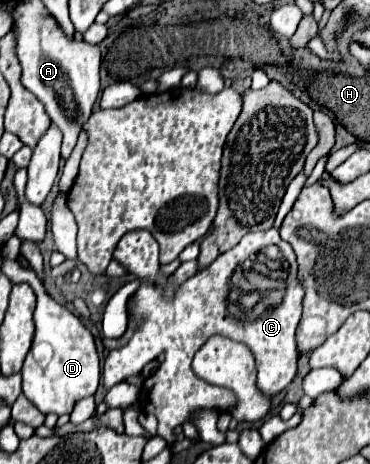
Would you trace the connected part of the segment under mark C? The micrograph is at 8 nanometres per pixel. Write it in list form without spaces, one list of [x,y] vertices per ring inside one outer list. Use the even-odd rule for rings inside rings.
[[[272,227],[268,231],[250,232],[244,236],[244,239],[230,251],[226,251],[222,257],[218,257],[212,265],[208,265],[206,269],[198,271],[194,277],[186,279],[184,283],[180,283],[178,287],[174,287],[174,295],[172,299],[168,299],[164,295],[164,289],[166,289],[166,281],[168,277],[162,277],[160,275],[160,265],[158,265],[158,249],[156,249],[156,239],[148,233],[148,231],[130,231],[126,233],[120,243],[116,245],[114,249],[114,255],[112,259],[116,259],[130,275],[134,275],[134,279],[140,281],[140,287],[136,291],[136,301],[134,301],[134,317],[140,317],[142,319],[142,327],[132,335],[132,339],[124,345],[124,347],[118,347],[118,349],[111,350],[106,357],[106,367],[104,367],[104,387],[110,389],[119,382],[126,380],[131,376],[141,373],[143,367],[146,365],[146,361],[150,359],[158,359],[160,355],[164,355],[164,361],[159,365],[157,370],[151,374],[144,381],[142,385],[142,395],[140,395],[140,407],[146,411],[146,413],[154,413],[156,419],[160,421],[160,429],[158,429],[158,435],[168,443],[172,445],[174,443],[174,427],[176,425],[182,425],[182,423],[188,423],[192,421],[192,417],[196,415],[196,411],[202,411],[202,409],[210,409],[210,411],[216,411],[216,413],[226,413],[226,411],[232,411],[234,405],[237,402],[237,397],[232,391],[224,387],[214,387],[206,381],[202,381],[200,377],[196,377],[192,373],[192,357],[194,353],[206,343],[206,339],[210,335],[224,335],[224,337],[230,337],[234,341],[242,341],[250,347],[250,351],[254,353],[256,357],[256,365],[258,365],[258,389],[268,395],[268,397],[274,397],[278,395],[282,389],[286,389],[292,379],[296,377],[296,371],[298,371],[298,347],[296,347],[296,327],[300,323],[300,317],[302,317],[302,299],[304,299],[304,287],[302,283],[298,281],[298,265],[296,265],[296,255],[292,251],[292,247],[281,241],[279,231]],[[266,245],[282,245],[280,251],[278,247],[266,247],[266,251],[260,251],[262,246]],[[252,255],[252,261],[250,261],[250,269],[252,271],[252,289],[248,287],[248,291],[242,291],[242,293],[248,293],[248,297],[230,297],[230,279],[232,274],[236,271],[238,264],[242,263],[242,259],[248,259]],[[230,299],[236,303],[236,305],[242,305],[242,317],[236,315],[236,305],[230,303]]]

